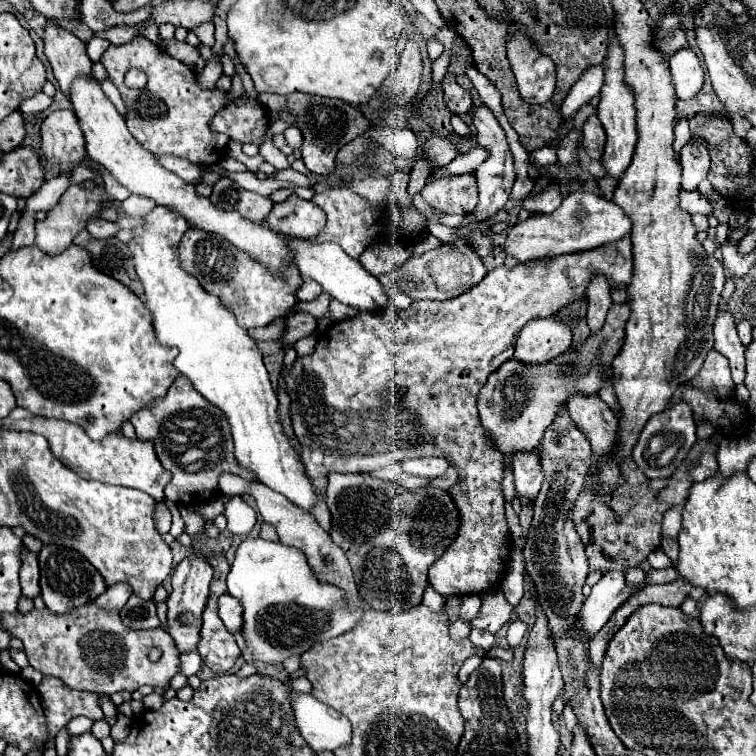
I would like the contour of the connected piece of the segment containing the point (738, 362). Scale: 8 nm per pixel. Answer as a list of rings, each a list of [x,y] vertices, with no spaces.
[[[727,309],[717,311],[717,319],[713,323],[713,337],[715,337],[713,347],[729,359],[735,385],[741,385],[745,379],[745,347],[737,337],[735,317],[731,311]]]

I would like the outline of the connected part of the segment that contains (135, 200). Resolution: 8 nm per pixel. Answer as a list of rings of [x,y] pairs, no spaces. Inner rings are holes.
[[[129,195],[125,201],[123,201],[123,215],[125,217],[141,217],[145,215],[149,209],[153,209],[155,203],[147,197],[141,197],[141,195]]]

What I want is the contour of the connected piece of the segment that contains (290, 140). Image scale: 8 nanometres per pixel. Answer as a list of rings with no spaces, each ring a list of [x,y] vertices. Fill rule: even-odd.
[[[291,125],[288,129],[285,130],[284,136],[285,136],[287,144],[293,150],[293,156],[296,159],[301,158],[300,147],[303,142],[303,136],[301,131],[297,127]]]

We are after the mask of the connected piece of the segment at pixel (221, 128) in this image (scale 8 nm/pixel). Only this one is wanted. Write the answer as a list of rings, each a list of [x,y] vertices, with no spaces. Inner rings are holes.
[[[237,99],[211,119],[211,131],[225,133],[241,143],[259,143],[269,127],[269,109],[263,103]]]

